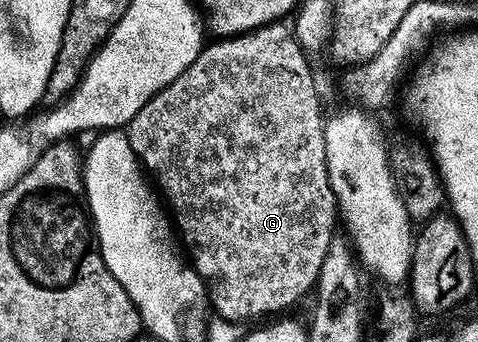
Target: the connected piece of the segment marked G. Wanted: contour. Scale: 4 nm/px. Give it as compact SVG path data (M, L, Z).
M283 22L269 23L267 27L260 27L256 31L220 37L212 41L216 43L209 42L200 52L200 56L181 75L174 77L170 85L166 85L157 95L150 97L150 101L146 101L146 105L142 105L142 109L138 109L138 113L134 113L134 117L126 125L126 134L136 158L140 160L145 172L151 175L152 171L151 178L154 183L156 178L155 186L166 203L168 198L167 206L170 208L175 230L186 251L188 246L187 254L190 256L192 266L195 267L201 279L214 288L215 298L217 295L221 299L219 314L232 321L256 319L267 311L280 311L283 307L288 307L302 298L308 290L309 294L317 286L319 271L322 269L327 249L330 247L332 237L338 231L336 229L338 208L326 169L326 137L324 136L326 119L323 114L320 116L322 97L316 92L316 75L308 64L309 56L300 46L293 28L284 26Z

